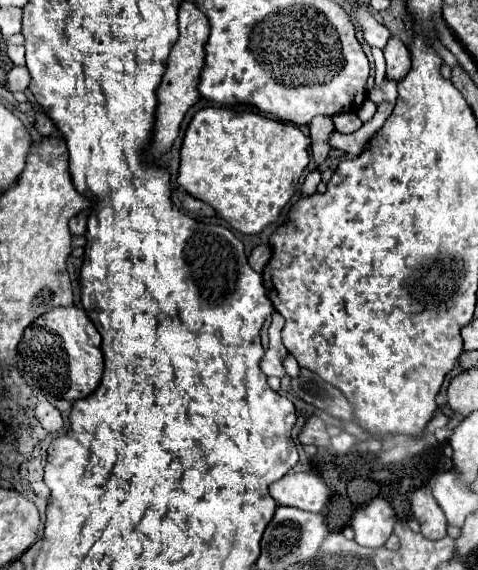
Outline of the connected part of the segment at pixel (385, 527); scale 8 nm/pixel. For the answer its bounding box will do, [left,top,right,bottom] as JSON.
[351,498,395,548]

